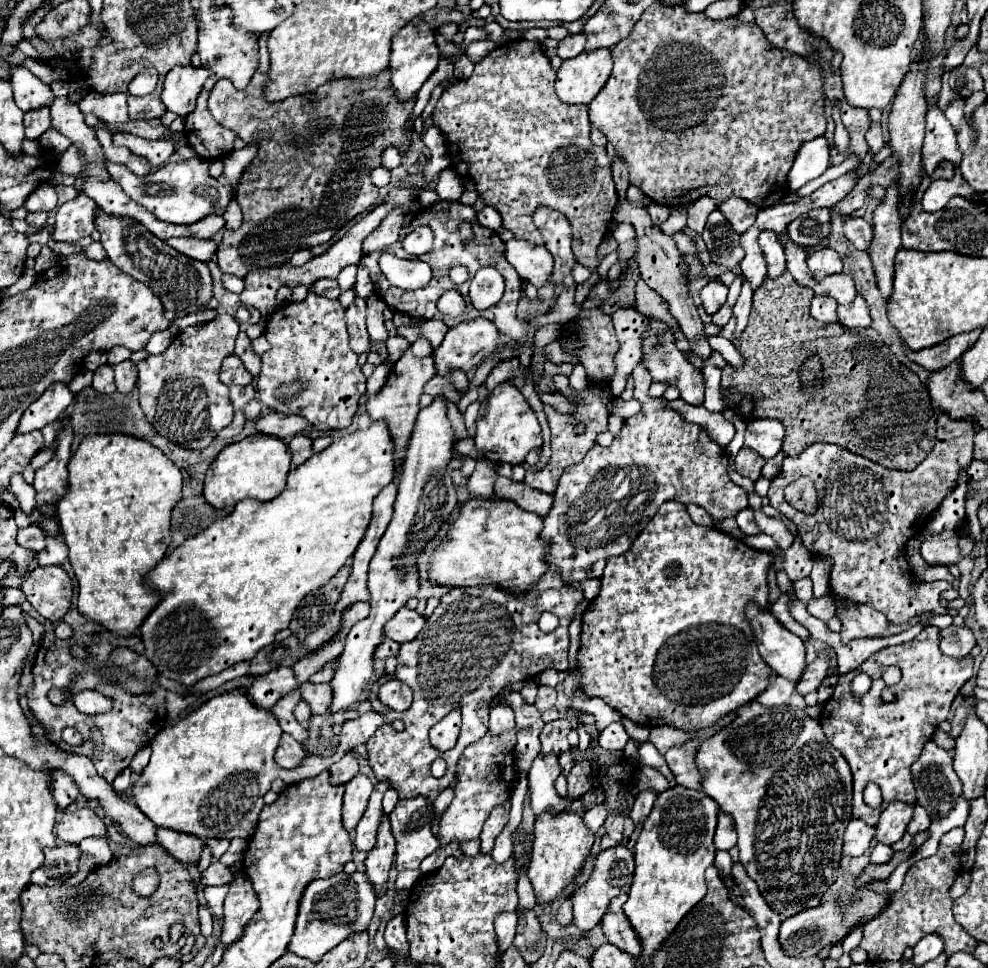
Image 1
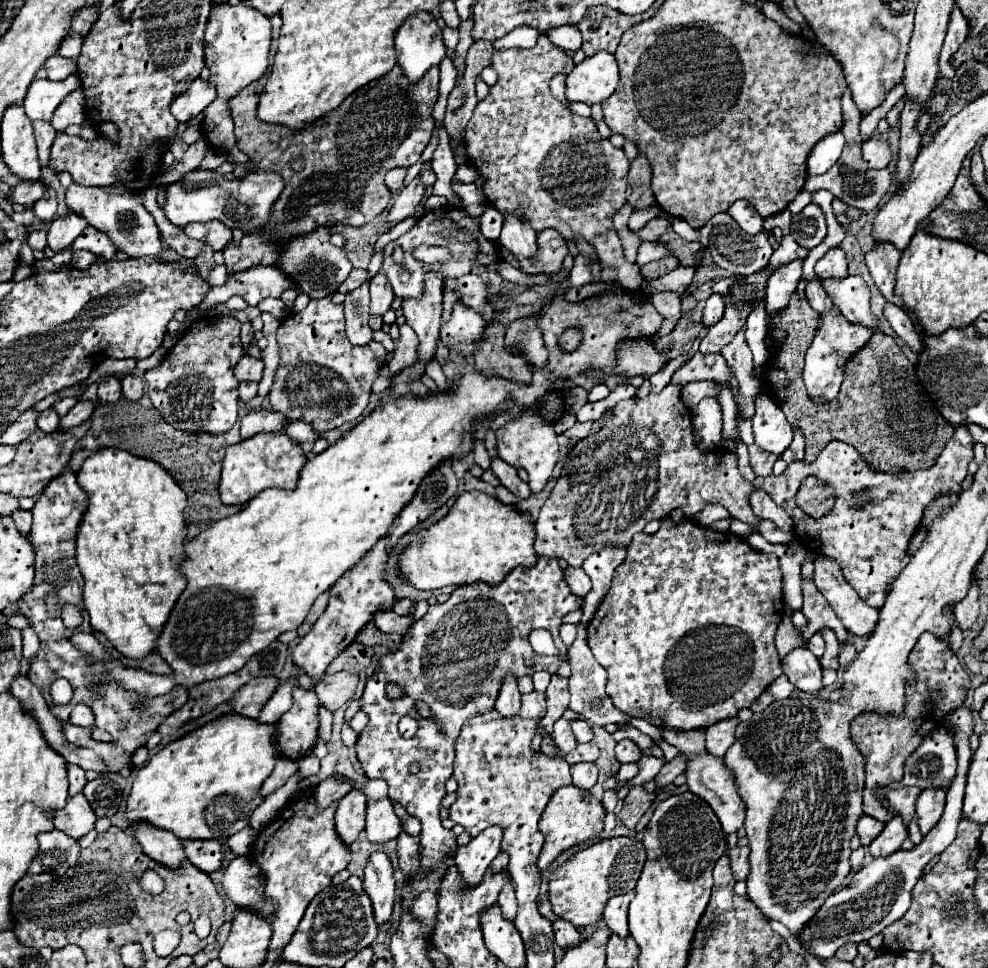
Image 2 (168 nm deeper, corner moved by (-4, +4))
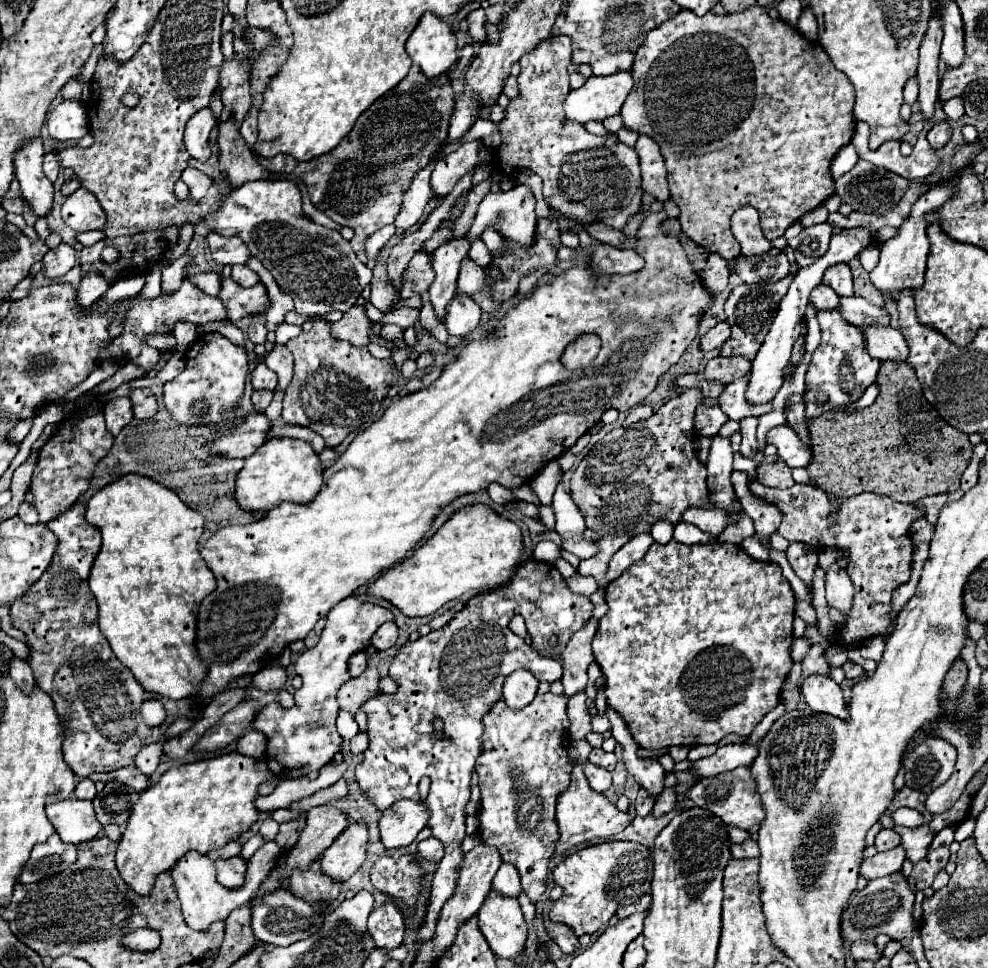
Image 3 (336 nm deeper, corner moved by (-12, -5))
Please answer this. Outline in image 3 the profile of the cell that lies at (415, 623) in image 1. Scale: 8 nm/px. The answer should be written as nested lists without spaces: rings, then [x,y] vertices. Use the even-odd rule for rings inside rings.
[[[388,621],[388,623],[380,625],[376,635],[372,637],[372,645],[378,651],[384,651],[384,649],[390,649],[396,643],[396,639],[398,639],[398,627],[396,627],[396,623]]]

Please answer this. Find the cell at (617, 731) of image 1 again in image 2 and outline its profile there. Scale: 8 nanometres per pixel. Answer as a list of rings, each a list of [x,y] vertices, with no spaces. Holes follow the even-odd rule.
[[[622,740],[622,742],[616,744],[616,760],[618,762],[622,762],[622,764],[628,764],[628,762],[638,764],[640,758],[642,758],[642,752],[632,740]]]

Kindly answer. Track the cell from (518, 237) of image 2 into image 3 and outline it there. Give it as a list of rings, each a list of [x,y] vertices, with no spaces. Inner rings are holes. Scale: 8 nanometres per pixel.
[[[516,185],[514,189],[510,189],[506,193],[504,191],[488,193],[480,201],[478,213],[474,217],[474,223],[472,223],[466,239],[474,241],[476,237],[480,237],[480,233],[484,233],[488,227],[492,227],[502,237],[520,243],[524,249],[530,249],[536,243],[536,225],[538,225],[538,217],[534,213],[534,195],[530,193],[530,189],[526,185]]]

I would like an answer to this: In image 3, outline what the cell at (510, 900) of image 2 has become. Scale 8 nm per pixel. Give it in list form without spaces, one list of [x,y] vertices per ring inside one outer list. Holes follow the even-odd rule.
[[[504,863],[494,881],[492,881],[492,887],[494,891],[498,891],[500,895],[504,897],[512,897],[512,899],[518,899],[518,895],[522,893],[522,883],[520,883],[520,875],[518,875],[518,869],[510,863]]]

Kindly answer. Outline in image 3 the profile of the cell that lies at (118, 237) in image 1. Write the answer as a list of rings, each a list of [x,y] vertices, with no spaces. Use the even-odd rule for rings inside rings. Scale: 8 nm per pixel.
[[[84,187],[74,191],[62,205],[62,219],[74,231],[104,229],[106,217],[98,199]]]

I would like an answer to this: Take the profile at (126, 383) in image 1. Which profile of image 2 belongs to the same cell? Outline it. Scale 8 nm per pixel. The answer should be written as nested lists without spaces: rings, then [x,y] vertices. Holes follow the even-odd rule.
[[[124,376],[122,378],[122,394],[126,400],[140,400],[144,394],[144,382],[138,376]]]

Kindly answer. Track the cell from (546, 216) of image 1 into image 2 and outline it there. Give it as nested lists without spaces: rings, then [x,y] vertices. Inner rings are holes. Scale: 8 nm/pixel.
[[[548,228],[548,230],[542,230],[538,234],[536,242],[538,242],[538,254],[532,260],[540,270],[534,270],[534,274],[536,272],[558,274],[562,268],[562,260],[568,254],[566,240],[556,230]]]

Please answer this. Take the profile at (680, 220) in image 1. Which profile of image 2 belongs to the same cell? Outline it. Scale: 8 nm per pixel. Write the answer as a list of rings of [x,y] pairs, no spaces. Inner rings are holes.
[[[654,218],[654,220],[650,220],[640,232],[638,232],[638,236],[640,238],[644,238],[644,240],[650,240],[650,242],[656,242],[662,234],[666,234],[670,230],[670,222],[668,220],[664,220],[664,218]]]

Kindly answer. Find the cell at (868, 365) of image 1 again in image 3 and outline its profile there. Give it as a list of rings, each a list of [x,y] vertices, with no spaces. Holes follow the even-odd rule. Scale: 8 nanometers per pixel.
[[[884,361],[880,365],[876,385],[878,397],[870,407],[846,413],[822,413],[808,421],[814,457],[806,469],[810,473],[810,481],[828,495],[832,513],[838,511],[842,499],[850,499],[864,491],[882,493],[900,503],[916,503],[918,499],[938,493],[954,493],[960,489],[960,477],[970,463],[972,445],[968,435],[948,427],[944,419],[940,421],[938,411],[922,395],[918,377],[908,361]]]

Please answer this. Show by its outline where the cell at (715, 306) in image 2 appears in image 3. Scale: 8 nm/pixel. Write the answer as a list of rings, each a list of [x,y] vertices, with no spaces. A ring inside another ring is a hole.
[[[720,321],[718,325],[714,325],[702,339],[700,339],[700,347],[702,351],[712,351],[712,349],[720,349],[722,343],[730,337],[730,325],[726,321]]]

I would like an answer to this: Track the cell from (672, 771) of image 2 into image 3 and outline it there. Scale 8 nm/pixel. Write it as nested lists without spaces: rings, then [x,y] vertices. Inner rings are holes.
[[[724,745],[710,757],[698,759],[690,765],[690,773],[698,777],[710,777],[724,771],[732,771],[740,765],[750,765],[756,757],[756,745]]]

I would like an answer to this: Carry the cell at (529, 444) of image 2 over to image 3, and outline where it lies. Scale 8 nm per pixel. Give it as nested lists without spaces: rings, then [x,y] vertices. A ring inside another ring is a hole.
[[[560,473],[560,481],[556,485],[550,507],[554,509],[554,517],[556,517],[556,531],[562,537],[562,549],[574,553],[580,559],[592,557],[596,553],[596,547],[592,541],[582,539],[584,517],[580,515],[580,511],[576,511],[576,505],[572,503],[570,495],[564,491],[562,473]]]

